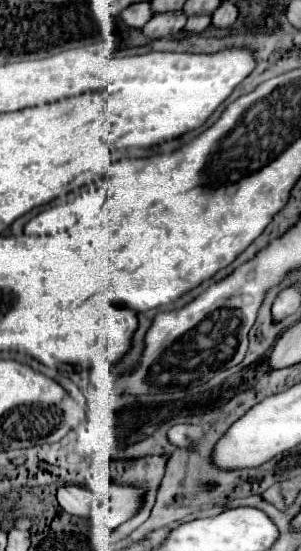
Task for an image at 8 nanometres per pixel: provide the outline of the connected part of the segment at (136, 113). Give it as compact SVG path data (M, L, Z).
M224 48L218 54L148 52L142 56L112 60L112 94L116 92L116 96L112 96L112 106L116 116L124 122L124 134L116 140L116 146L152 146L202 126L208 116L232 94L236 84L240 84L254 68L256 60L248 48Z

